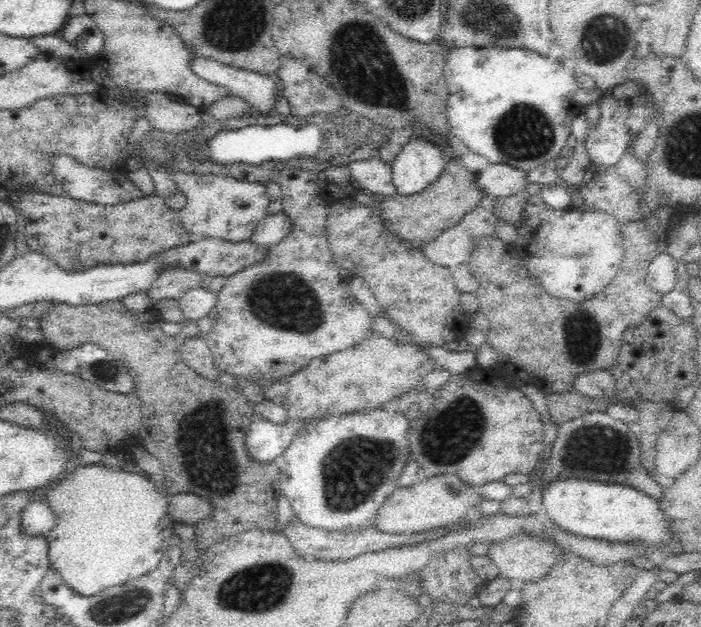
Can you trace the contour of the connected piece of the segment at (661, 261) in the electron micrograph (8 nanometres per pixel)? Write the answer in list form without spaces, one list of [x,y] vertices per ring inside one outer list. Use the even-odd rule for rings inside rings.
[[[667,252],[658,253],[646,272],[645,283],[660,295],[670,292],[677,281],[677,262]]]

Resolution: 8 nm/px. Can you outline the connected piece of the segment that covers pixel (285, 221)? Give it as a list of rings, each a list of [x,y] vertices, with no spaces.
[[[283,212],[267,215],[261,220],[257,228],[252,232],[249,242],[253,244],[270,247],[278,244],[286,236],[289,236],[294,224],[290,218]]]

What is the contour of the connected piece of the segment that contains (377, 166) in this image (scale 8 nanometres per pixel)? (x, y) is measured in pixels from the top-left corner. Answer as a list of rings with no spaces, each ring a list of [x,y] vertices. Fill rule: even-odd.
[[[380,158],[356,160],[349,167],[352,178],[364,190],[372,192],[374,197],[383,199],[397,195],[394,183],[392,183],[391,166]]]

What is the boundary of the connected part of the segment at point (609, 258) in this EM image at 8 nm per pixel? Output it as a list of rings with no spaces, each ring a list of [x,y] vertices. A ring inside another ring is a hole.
[[[532,194],[528,200],[525,200],[524,212],[520,218],[518,226],[518,238],[510,247],[518,250],[524,250],[524,267],[526,271],[540,280],[540,284],[546,289],[546,292],[554,298],[570,300],[570,302],[580,302],[588,300],[597,295],[618,272],[618,267],[624,260],[622,248],[622,234],[620,226],[612,214],[600,211],[582,212],[575,207],[562,208],[555,210],[549,208],[540,194]]]

